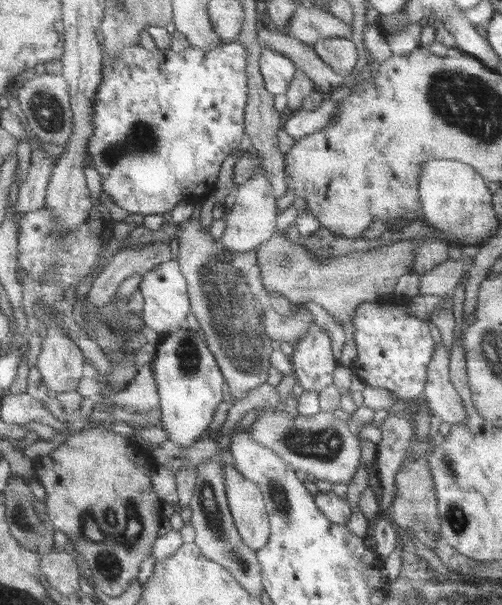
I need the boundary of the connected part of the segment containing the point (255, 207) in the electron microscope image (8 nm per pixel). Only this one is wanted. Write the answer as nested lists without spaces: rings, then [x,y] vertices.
[[[260,167],[246,184],[239,186],[237,191],[237,201],[228,213],[228,226],[221,241],[231,251],[249,253],[271,241],[272,237],[279,232],[278,197],[275,195],[275,186],[268,176],[266,167]]]

